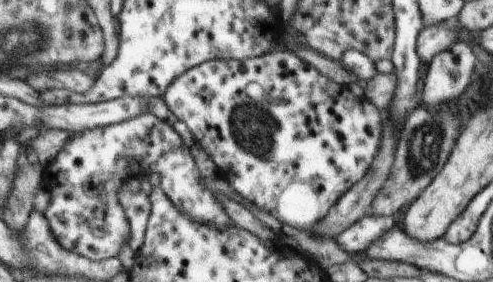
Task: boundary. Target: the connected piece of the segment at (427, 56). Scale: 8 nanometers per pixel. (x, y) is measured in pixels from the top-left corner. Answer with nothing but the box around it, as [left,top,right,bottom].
[416,19,460,63]

